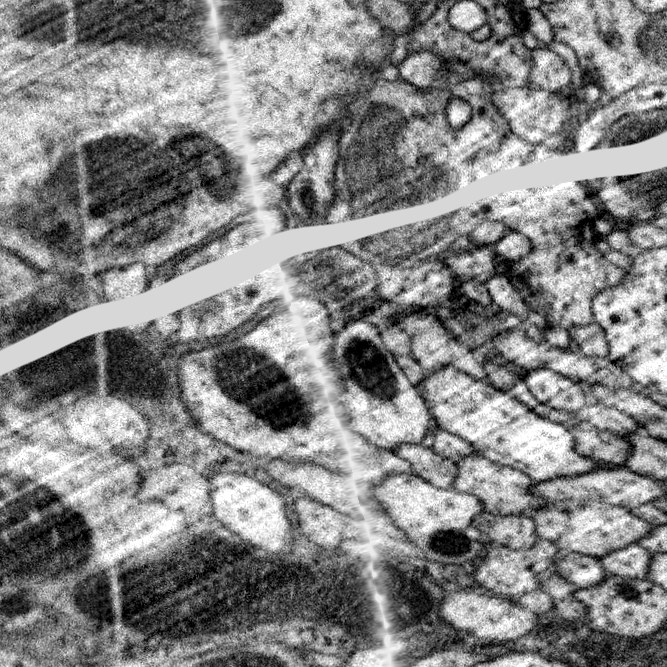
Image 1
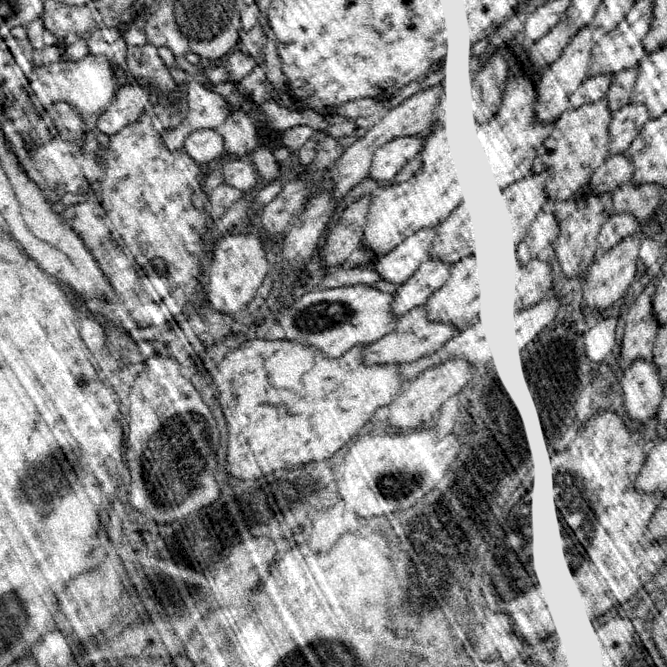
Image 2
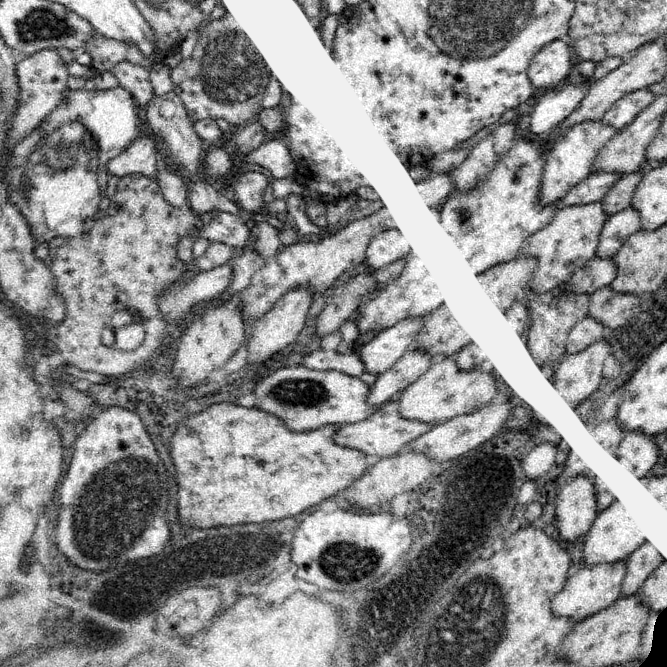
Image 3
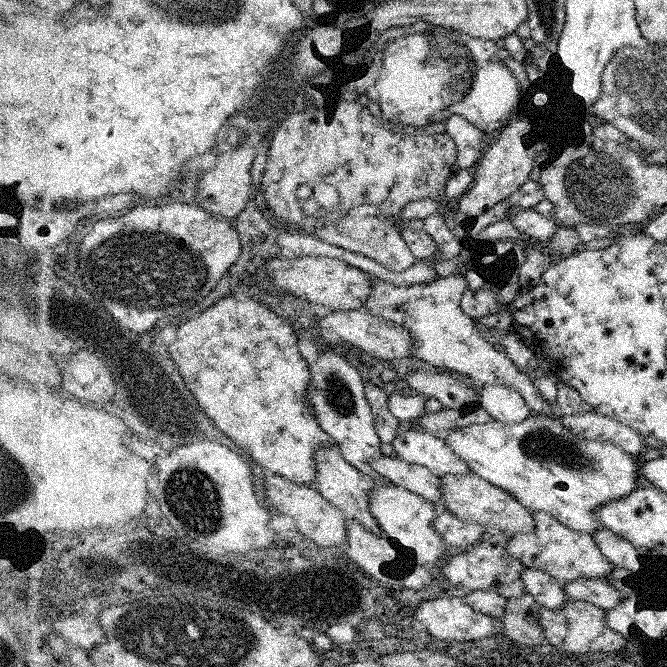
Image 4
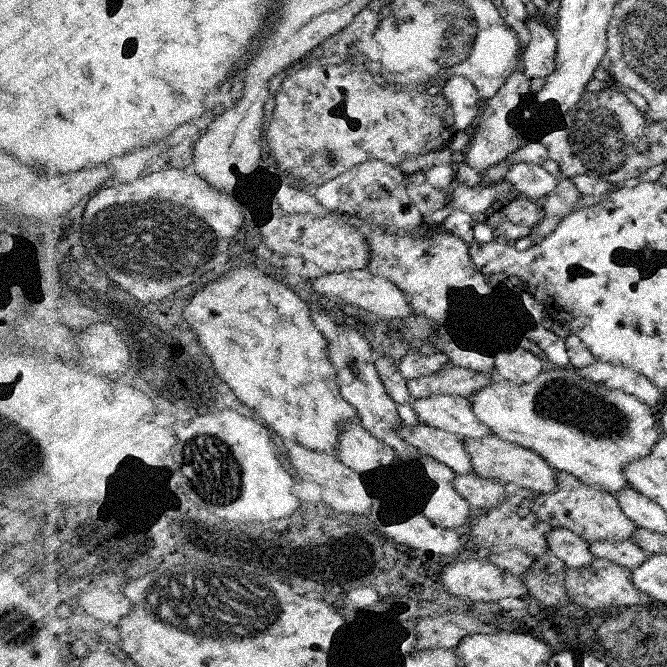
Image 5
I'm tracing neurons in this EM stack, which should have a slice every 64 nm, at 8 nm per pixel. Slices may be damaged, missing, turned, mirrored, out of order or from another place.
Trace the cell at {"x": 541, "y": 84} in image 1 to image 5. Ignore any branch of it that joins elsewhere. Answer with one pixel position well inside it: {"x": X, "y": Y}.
{"x": 538, "y": 59}

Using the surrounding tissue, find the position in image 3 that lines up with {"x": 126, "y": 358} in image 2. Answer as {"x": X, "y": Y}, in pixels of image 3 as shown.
{"x": 83, "y": 399}

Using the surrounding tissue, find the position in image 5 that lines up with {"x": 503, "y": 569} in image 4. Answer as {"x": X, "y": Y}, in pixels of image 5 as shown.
{"x": 518, "y": 527}

